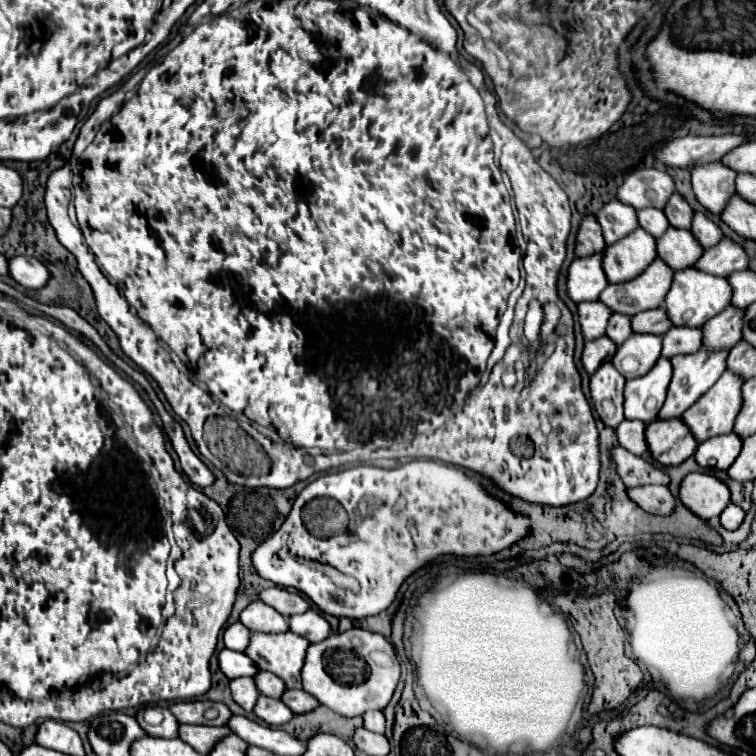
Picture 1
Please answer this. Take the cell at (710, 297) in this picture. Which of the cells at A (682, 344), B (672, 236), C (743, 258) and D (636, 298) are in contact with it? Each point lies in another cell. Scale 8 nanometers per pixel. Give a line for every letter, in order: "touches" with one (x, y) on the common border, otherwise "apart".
A: touches (687, 326)
B: touches (684, 268)
C: touches (709, 272)
D: touches (669, 289)

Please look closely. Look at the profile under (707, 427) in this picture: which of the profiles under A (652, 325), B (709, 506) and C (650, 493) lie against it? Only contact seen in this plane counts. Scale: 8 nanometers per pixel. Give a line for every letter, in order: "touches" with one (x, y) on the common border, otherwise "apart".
A: apart
B: apart
C: apart

